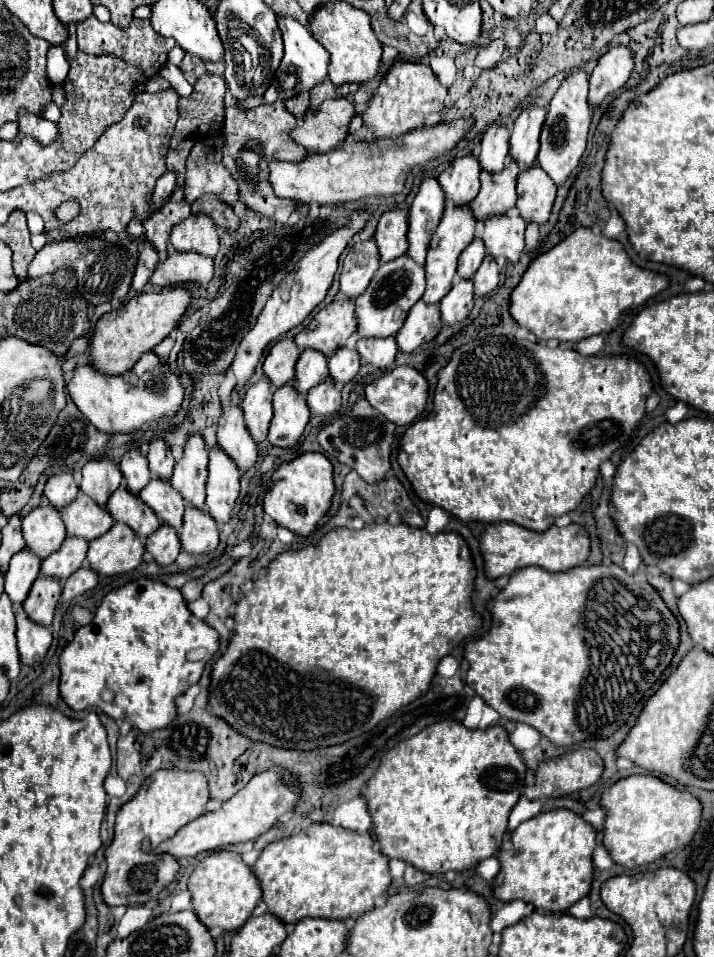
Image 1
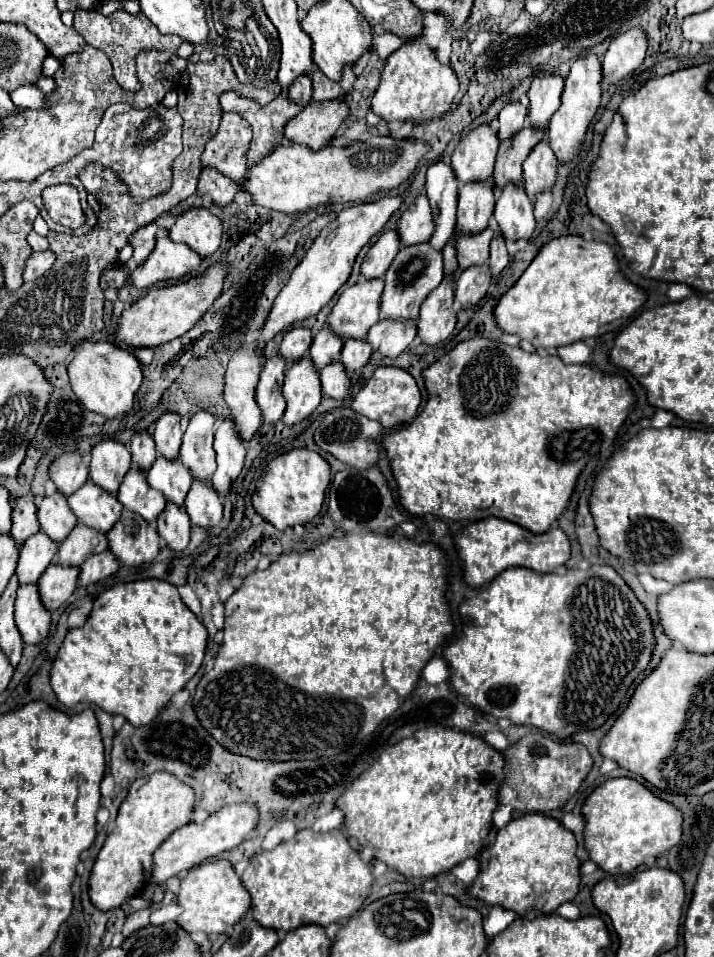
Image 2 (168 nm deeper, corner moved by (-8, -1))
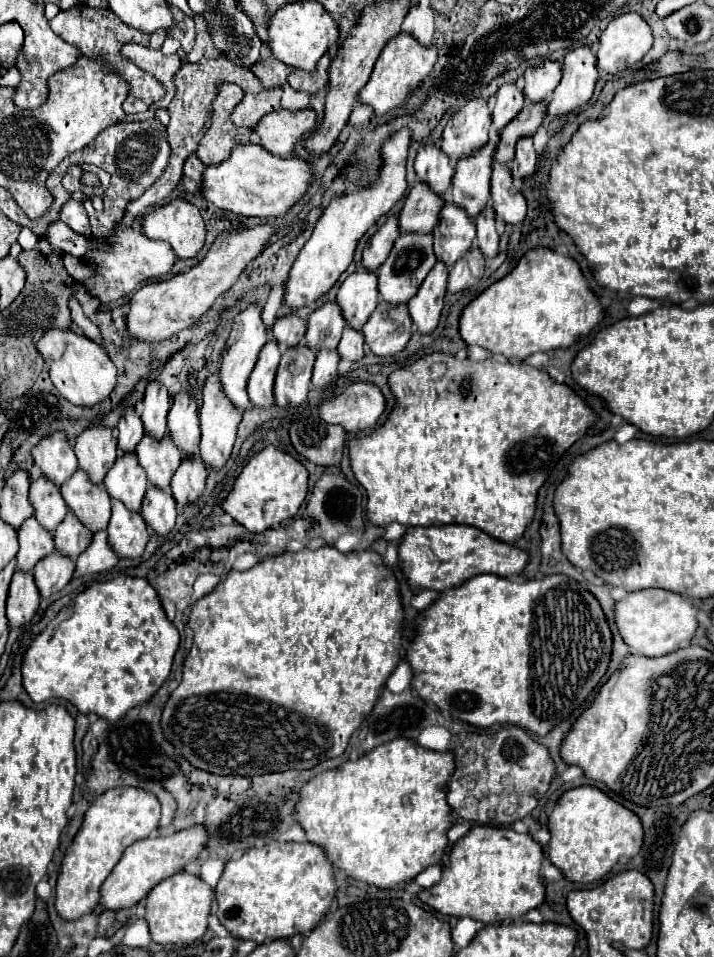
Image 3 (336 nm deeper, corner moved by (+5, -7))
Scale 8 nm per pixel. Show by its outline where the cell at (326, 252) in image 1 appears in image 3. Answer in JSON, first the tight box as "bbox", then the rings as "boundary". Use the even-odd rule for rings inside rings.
{"bbox":[283,129,411,311],"boundary":[[[399,129],[389,141],[385,141],[385,145],[381,149],[385,165],[381,167],[379,179],[369,189],[351,191],[351,193],[345,193],[343,197],[333,199],[331,205],[323,211],[321,219],[317,221],[317,225],[313,229],[311,239],[299,251],[299,255],[293,261],[293,267],[289,271],[289,277],[285,281],[283,303],[291,311],[311,305],[313,301],[323,297],[337,283],[337,279],[349,267],[349,263],[353,261],[353,253],[355,253],[359,239],[377,223],[379,217],[387,215],[397,205],[397,201],[401,199],[401,195],[407,189],[405,161],[407,161],[409,145],[411,145],[411,131]]]}

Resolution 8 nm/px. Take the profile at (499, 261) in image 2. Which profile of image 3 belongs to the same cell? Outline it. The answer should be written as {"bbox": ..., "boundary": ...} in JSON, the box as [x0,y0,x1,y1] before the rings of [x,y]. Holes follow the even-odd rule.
{"bbox":[475,205,499,259],"boundary":[[[487,205],[479,213],[475,225],[477,225],[477,247],[483,251],[485,259],[495,259],[499,251],[499,235],[495,231],[495,213],[491,205]]]}

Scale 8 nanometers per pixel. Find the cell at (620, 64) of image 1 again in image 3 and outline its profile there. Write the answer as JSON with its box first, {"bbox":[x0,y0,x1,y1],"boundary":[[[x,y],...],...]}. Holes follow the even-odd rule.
{"bbox":[597,13,653,75],"boundary":[[[625,13],[613,19],[599,37],[597,67],[601,75],[617,75],[633,67],[653,43],[649,25],[637,13]]]}

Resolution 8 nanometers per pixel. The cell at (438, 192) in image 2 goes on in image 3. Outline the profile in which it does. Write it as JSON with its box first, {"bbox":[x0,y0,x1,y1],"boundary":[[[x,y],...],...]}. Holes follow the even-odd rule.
{"bbox":[415,143,453,195],"boundary":[[[427,143],[419,149],[419,153],[415,157],[415,173],[417,173],[419,181],[429,183],[429,187],[437,195],[445,195],[445,191],[449,189],[451,177],[453,177],[449,157],[431,143]]]}

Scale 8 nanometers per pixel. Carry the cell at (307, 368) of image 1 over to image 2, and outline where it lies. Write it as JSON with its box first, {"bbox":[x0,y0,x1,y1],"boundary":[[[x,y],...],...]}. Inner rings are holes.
{"bbox":[310,325,344,369],"boundary":[[[324,325],[314,337],[312,347],[310,347],[310,357],[316,369],[322,369],[324,365],[330,365],[332,361],[340,361],[342,345],[344,345],[344,339],[334,329]]]}

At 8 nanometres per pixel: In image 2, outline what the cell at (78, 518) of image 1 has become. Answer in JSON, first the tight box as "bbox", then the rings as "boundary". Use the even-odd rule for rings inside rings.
{"bbox":[68,479,124,533],"boundary":[[[90,479],[68,497],[68,503],[78,521],[102,533],[108,533],[112,529],[112,525],[120,519],[120,513],[124,509],[116,495],[108,493]]]}

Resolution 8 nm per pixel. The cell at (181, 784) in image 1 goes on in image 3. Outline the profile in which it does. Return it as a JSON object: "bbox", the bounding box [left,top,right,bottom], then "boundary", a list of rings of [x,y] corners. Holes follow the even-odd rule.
{"bbox":[57,787,161,921],"boundary":[[[115,787],[95,799],[83,819],[81,831],[75,835],[71,847],[65,853],[59,879],[57,879],[57,901],[59,915],[67,921],[79,919],[99,905],[101,885],[121,859],[123,851],[159,829],[161,803],[159,799],[139,787]]]}

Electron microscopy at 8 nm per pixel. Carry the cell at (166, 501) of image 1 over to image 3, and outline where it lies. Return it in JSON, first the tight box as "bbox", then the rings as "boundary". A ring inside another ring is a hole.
{"bbox":[135,435,181,491],"boundary":[[[145,435],[135,449],[139,465],[145,469],[147,479],[153,487],[161,491],[171,491],[171,475],[175,475],[181,463],[181,451],[173,445],[169,435],[161,441],[151,439]]]}

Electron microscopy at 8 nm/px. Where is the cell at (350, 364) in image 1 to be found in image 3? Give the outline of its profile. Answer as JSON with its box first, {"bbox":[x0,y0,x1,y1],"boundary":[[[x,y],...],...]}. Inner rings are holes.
{"bbox":[337,327,365,361],"boundary":[[[345,327],[343,337],[341,337],[341,341],[339,341],[339,347],[337,347],[337,353],[341,355],[341,359],[359,361],[359,359],[365,355],[365,353],[363,353],[363,333]]]}

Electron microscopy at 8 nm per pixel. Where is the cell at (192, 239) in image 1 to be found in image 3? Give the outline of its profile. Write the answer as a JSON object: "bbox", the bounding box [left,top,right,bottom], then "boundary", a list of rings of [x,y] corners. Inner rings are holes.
{"bbox":[143,199,207,259],"boundary":[[[175,199],[143,219],[143,233],[167,241],[179,259],[191,259],[201,251],[207,229],[195,205]]]}

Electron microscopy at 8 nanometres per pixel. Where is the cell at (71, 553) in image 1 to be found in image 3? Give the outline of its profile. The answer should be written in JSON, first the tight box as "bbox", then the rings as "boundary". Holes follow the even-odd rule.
{"bbox":[53,513,93,559],"boundary":[[[67,513],[61,525],[55,529],[53,539],[55,539],[55,549],[59,553],[77,559],[91,545],[93,533],[87,527],[83,527],[73,513]]]}

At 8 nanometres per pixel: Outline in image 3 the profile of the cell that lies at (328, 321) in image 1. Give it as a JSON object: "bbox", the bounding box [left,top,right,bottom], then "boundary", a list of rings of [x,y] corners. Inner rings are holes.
{"bbox":[335,269,379,331],"boundary":[[[365,269],[355,271],[341,283],[335,301],[341,307],[341,315],[347,327],[361,331],[361,327],[367,323],[379,303],[377,275]]]}

